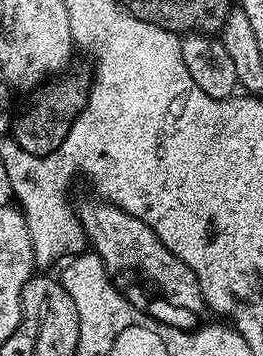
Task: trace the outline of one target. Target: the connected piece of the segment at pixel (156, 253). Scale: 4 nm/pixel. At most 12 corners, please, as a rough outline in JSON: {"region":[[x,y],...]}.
{"region":[[78,206],[85,239],[125,296],[205,309],[194,272],[138,216]]}

